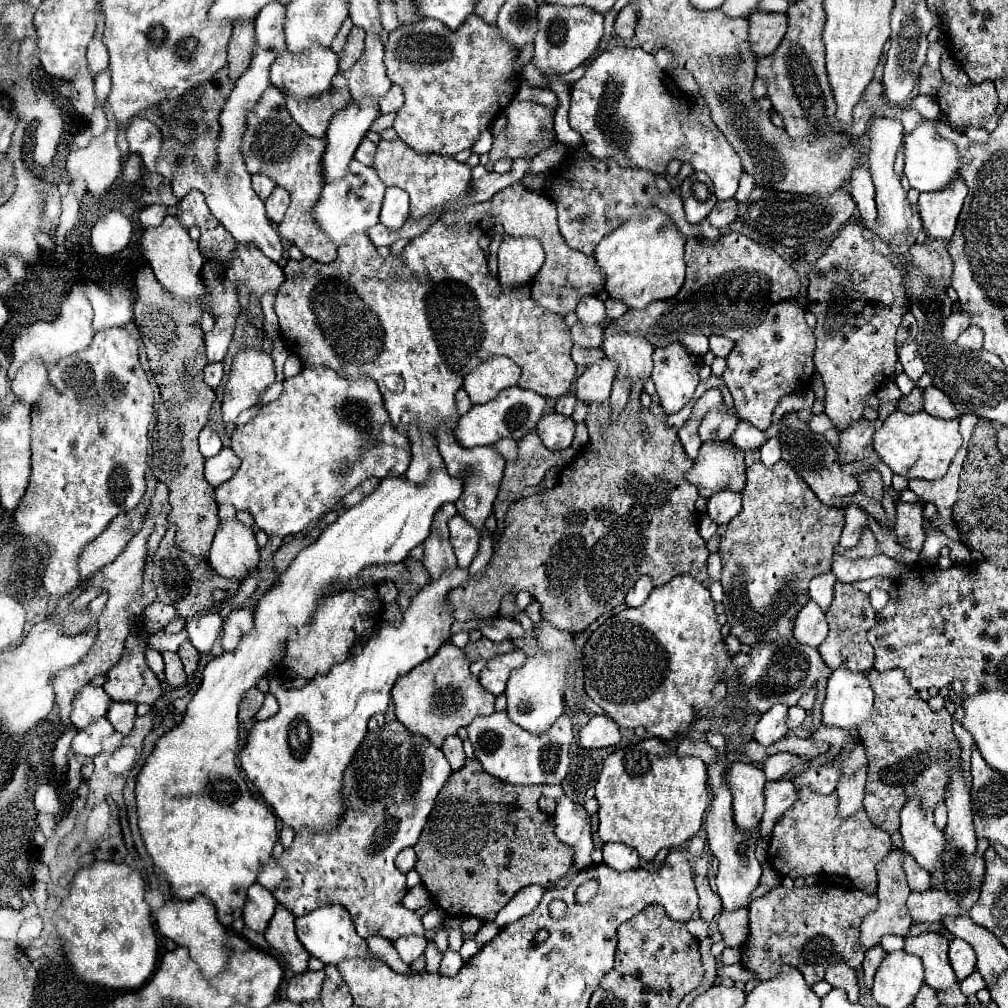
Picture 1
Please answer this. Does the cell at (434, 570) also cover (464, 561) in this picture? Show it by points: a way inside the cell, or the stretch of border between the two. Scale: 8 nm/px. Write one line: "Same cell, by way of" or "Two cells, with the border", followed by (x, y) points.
Two cells, with the border (457, 566), (456, 557), (450, 542), (448, 522), (453, 517), (455, 517), (455, 515), (458, 514)

